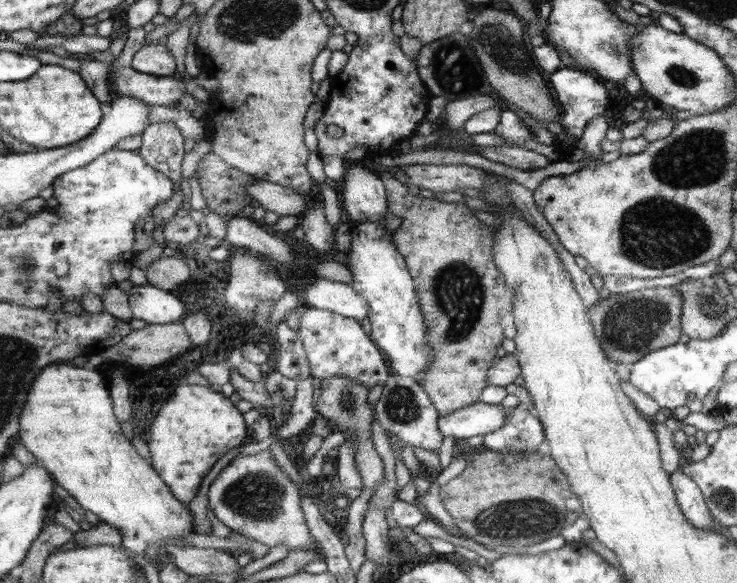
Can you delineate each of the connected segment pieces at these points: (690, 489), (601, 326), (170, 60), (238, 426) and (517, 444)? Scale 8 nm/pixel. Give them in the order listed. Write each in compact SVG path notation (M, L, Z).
M678 468L672 472L670 479L675 490L675 500L684 516L700 530L714 530L716 520L708 511L705 496L692 477L686 476L686 472Z
M660 286L640 290L635 294L610 294L609 298L600 299L588 309L588 318L608 358L616 363L630 365L643 359L645 355L659 348L672 346L680 340L682 298L679 290Z
M145 44L133 56L131 67L154 76L173 76L176 72L176 59L166 45Z
M184 382L171 394L149 428L149 458L176 498L188 504L197 496L202 479L215 462L232 448L242 445L248 428L242 414L226 395L222 396L210 387Z
M512 407L506 411L506 421L498 429L484 435L484 446L501 453L532 453L544 440L541 420L532 418L526 410Z

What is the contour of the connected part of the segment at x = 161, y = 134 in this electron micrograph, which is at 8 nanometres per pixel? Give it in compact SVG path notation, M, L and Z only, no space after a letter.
M173 122L153 123L144 129L140 151L152 168L159 169L176 183L186 186L180 171L185 153L184 139Z

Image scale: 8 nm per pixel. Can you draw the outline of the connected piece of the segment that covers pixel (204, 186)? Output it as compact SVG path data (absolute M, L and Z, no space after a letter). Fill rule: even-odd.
M214 152L204 155L195 174L207 202L207 211L219 214L224 221L240 214L244 205L252 204L253 198L244 190L244 185L260 180L224 162Z

